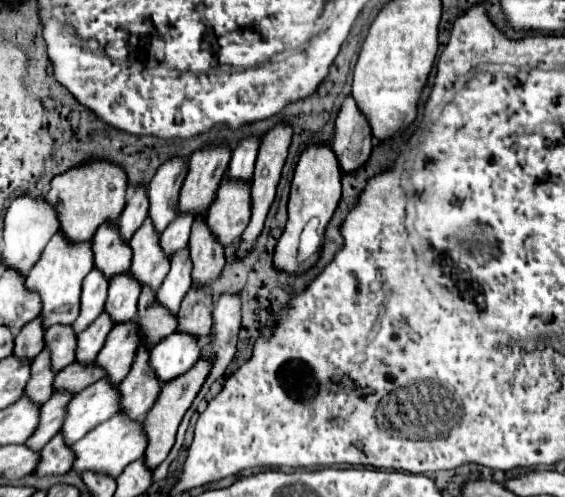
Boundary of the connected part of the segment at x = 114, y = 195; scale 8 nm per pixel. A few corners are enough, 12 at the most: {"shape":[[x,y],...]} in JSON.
{"shape":[[94,162],[54,176],[44,200],[72,244],[126,204],[126,174]]}

